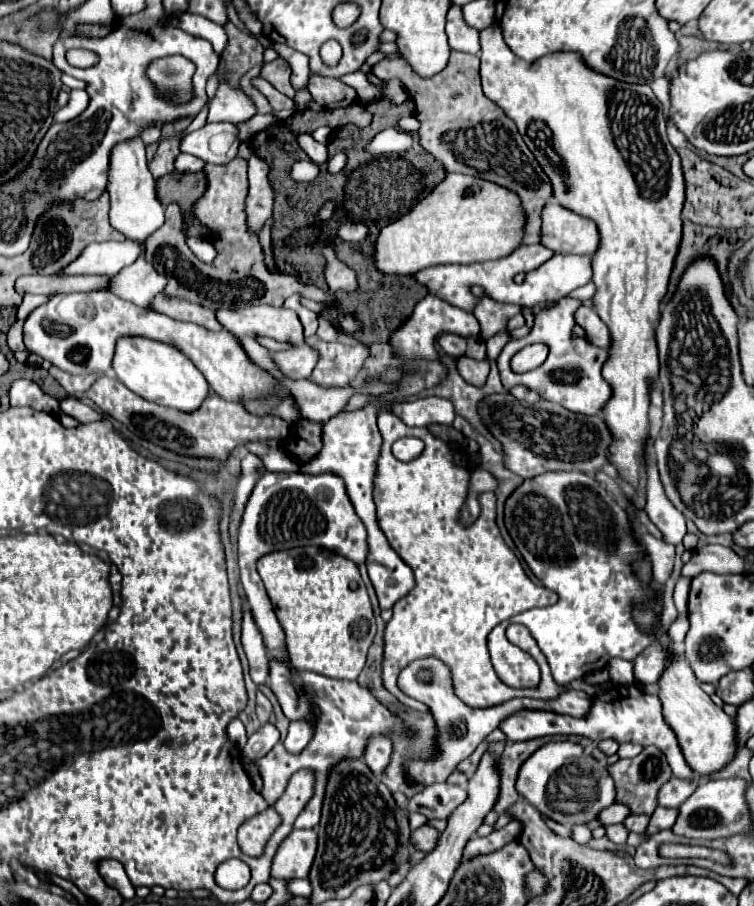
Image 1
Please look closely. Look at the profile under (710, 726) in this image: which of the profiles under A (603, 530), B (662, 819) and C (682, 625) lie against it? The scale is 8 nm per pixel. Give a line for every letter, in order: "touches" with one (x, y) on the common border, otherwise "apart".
A: touches (637, 625)
B: apart
C: touches (672, 641)

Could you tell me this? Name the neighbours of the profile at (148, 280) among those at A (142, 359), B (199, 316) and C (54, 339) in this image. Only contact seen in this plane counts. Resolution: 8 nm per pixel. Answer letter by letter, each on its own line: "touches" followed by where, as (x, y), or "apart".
A: apart
B: touches (153, 299)
C: touches (128, 300)

